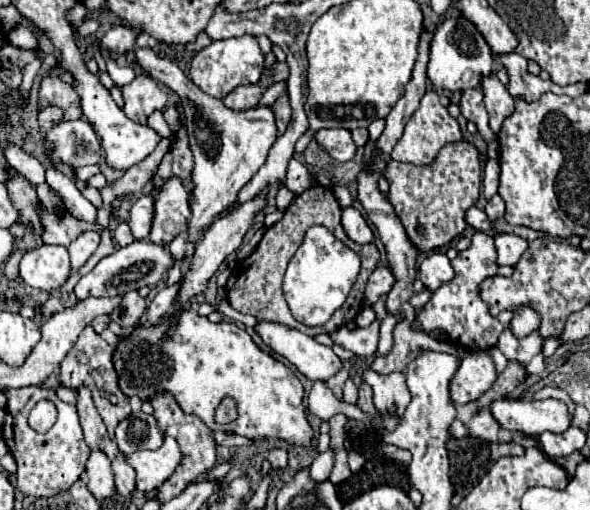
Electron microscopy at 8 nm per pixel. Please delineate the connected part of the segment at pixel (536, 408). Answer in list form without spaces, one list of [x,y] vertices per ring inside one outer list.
[[[494,400],[486,410],[492,412],[502,428],[538,438],[544,430],[560,434],[568,430],[568,408],[560,400]]]

